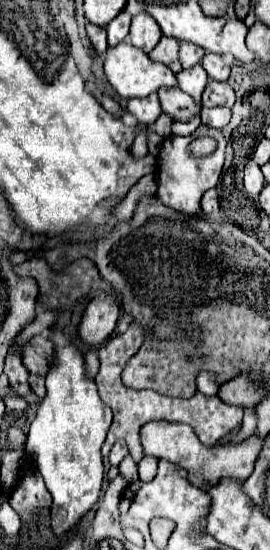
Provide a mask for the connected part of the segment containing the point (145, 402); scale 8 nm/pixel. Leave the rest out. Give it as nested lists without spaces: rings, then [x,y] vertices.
[[[131,322],[127,332],[113,336],[105,346],[99,348],[99,360],[101,360],[101,368],[95,376],[95,382],[99,386],[99,396],[101,400],[113,410],[113,422],[107,434],[107,440],[101,448],[103,458],[107,458],[113,442],[117,438],[125,438],[127,446],[129,446],[129,454],[133,456],[135,462],[139,462],[143,458],[143,452],[137,450],[139,444],[139,428],[151,420],[167,420],[167,422],[183,422],[193,426],[195,434],[199,434],[199,440],[207,446],[217,444],[223,436],[227,436],[233,428],[237,428],[243,420],[243,408],[241,406],[231,406],[225,404],[219,396],[205,396],[205,394],[195,394],[189,400],[185,398],[171,398],[171,396],[163,396],[157,394],[153,390],[133,390],[127,388],[121,380],[121,372],[125,368],[125,364],[129,362],[129,358],[141,348],[145,336],[149,334],[149,330],[145,330],[139,322]]]

